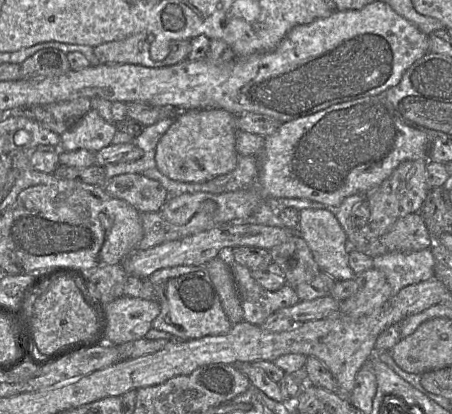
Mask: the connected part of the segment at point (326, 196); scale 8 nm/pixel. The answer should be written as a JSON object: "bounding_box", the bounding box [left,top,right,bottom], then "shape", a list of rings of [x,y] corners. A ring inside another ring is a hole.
{"bounding_box":[159,94,432,225],"shape":[[[384,94],[336,104],[316,113],[282,123],[275,133],[265,137],[255,188],[220,194],[196,192],[170,196],[159,212],[165,220],[172,224],[185,225],[198,212],[200,205],[207,200],[212,200],[217,204],[214,214],[216,224],[245,220],[253,214],[262,201],[271,197],[307,199],[335,209],[348,196],[369,194],[402,162],[427,159],[432,140],[427,133],[405,124]]]}

